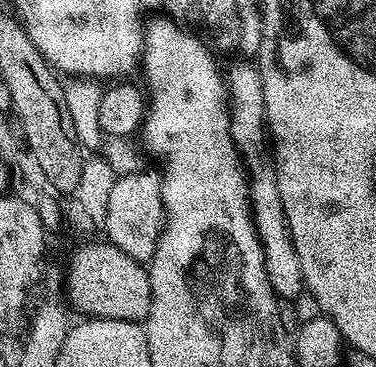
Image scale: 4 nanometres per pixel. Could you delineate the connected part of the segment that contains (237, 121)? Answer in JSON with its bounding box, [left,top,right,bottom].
[225,62,305,300]

